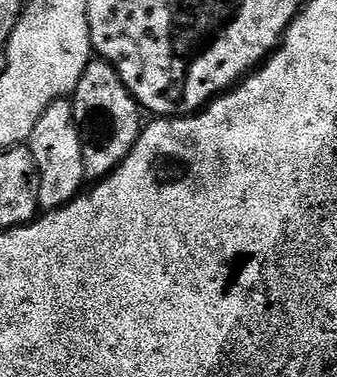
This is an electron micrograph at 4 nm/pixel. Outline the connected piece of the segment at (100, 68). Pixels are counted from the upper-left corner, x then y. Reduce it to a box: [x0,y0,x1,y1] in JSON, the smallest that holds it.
[70,58,142,182]

